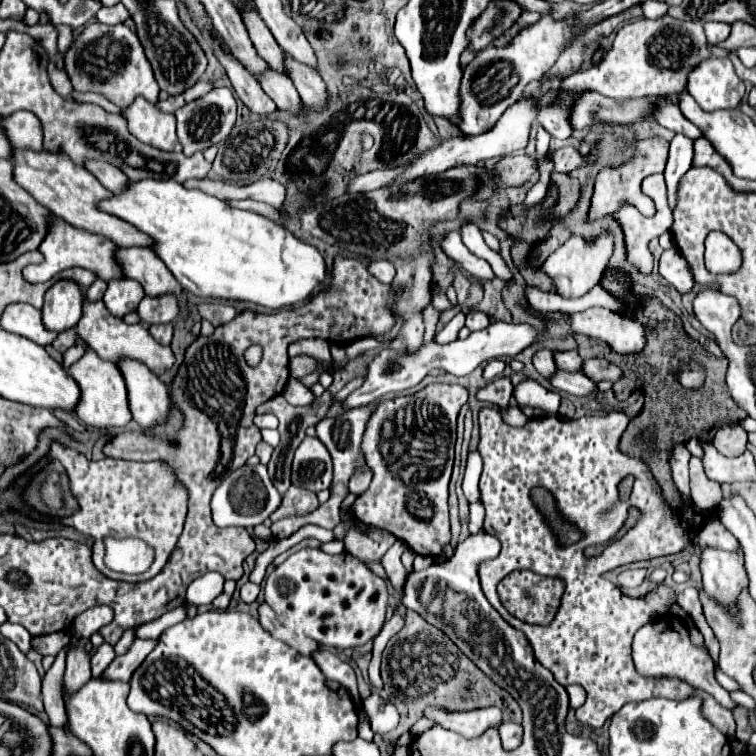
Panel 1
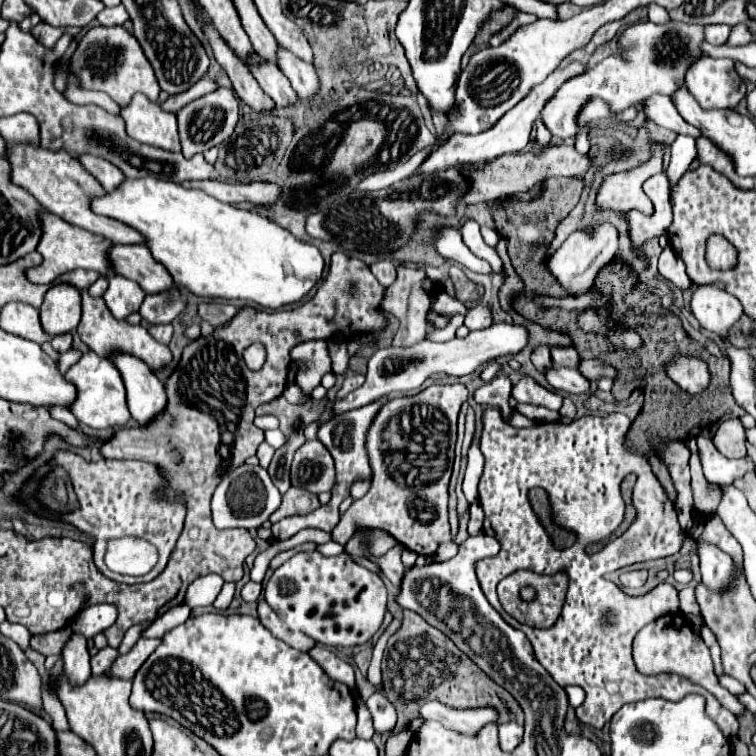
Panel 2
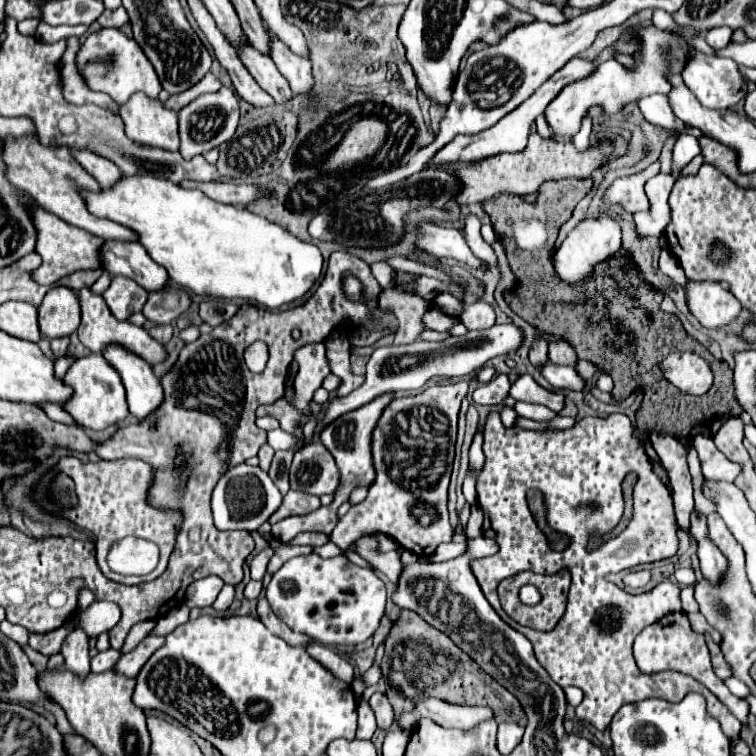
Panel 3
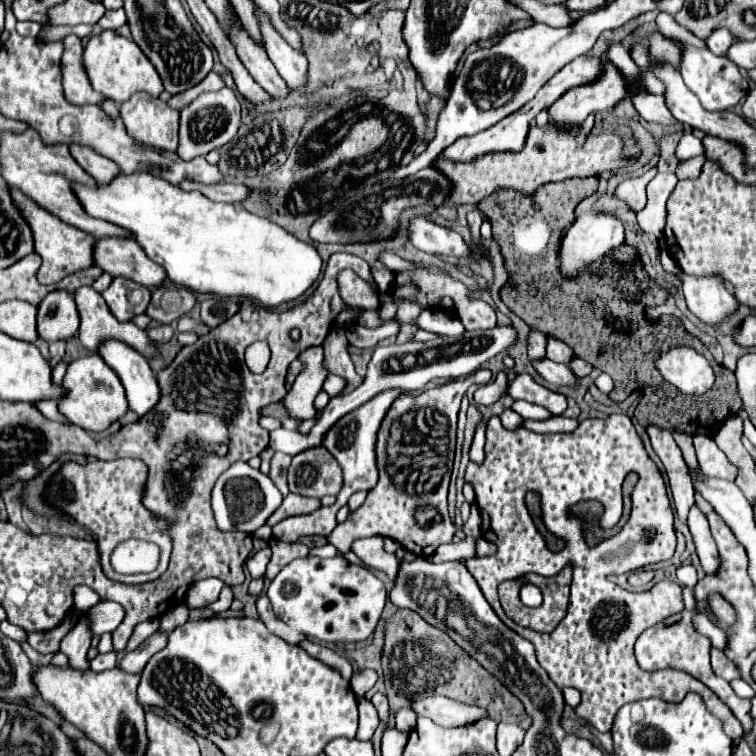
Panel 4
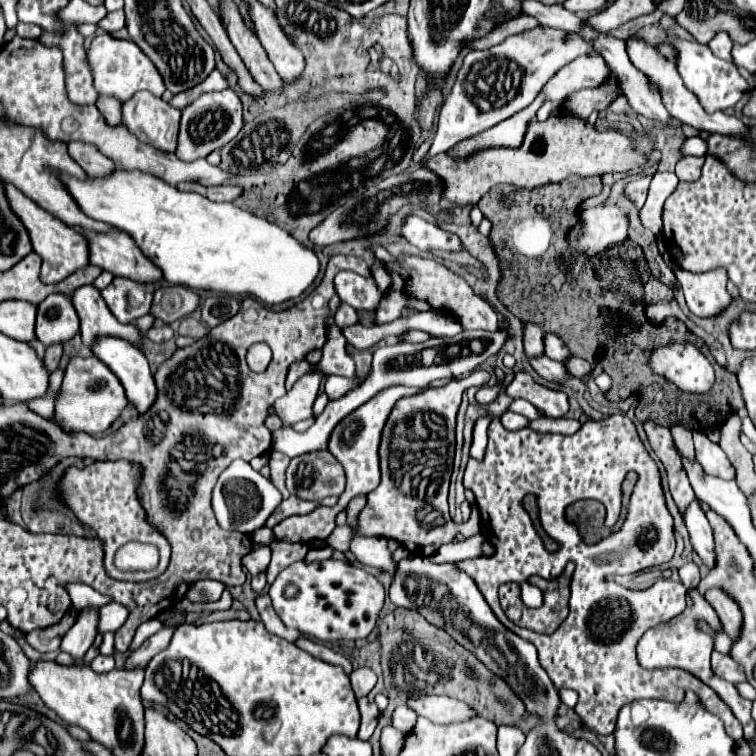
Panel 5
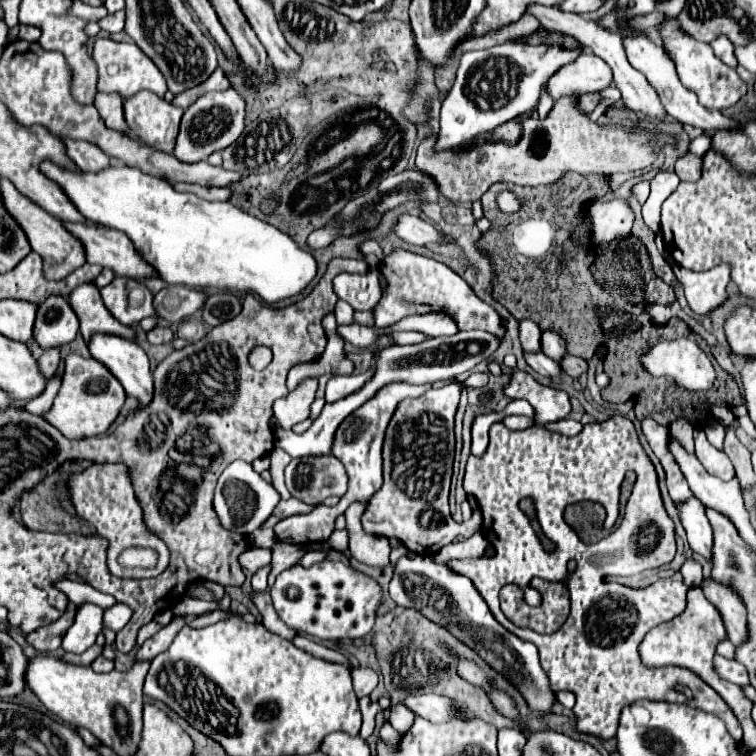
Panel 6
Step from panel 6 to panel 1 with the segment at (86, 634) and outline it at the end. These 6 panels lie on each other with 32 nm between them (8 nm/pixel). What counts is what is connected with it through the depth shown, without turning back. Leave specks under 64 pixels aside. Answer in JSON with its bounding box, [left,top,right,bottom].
[64,640,92,690]

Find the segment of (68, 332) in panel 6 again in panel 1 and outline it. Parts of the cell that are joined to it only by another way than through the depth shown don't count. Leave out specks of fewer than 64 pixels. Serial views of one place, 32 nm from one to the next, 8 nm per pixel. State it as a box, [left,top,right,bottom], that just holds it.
[42,280,84,332]

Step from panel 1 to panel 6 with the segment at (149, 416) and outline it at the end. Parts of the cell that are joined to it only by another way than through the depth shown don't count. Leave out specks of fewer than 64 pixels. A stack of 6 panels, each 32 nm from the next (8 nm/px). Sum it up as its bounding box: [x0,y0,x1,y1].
[88,334,154,406]

